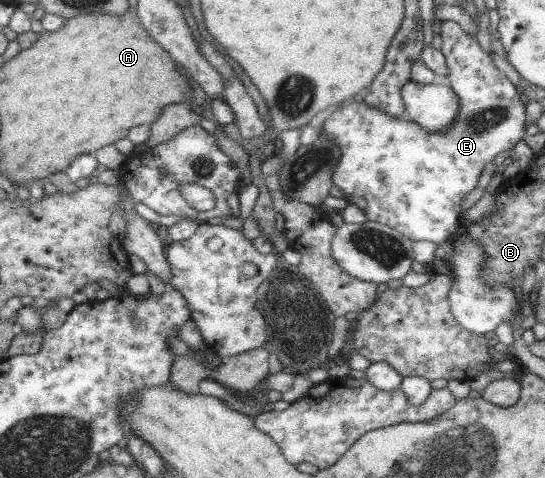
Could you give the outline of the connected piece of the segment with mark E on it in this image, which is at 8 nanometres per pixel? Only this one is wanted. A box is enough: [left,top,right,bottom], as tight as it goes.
[321,20,529,245]

